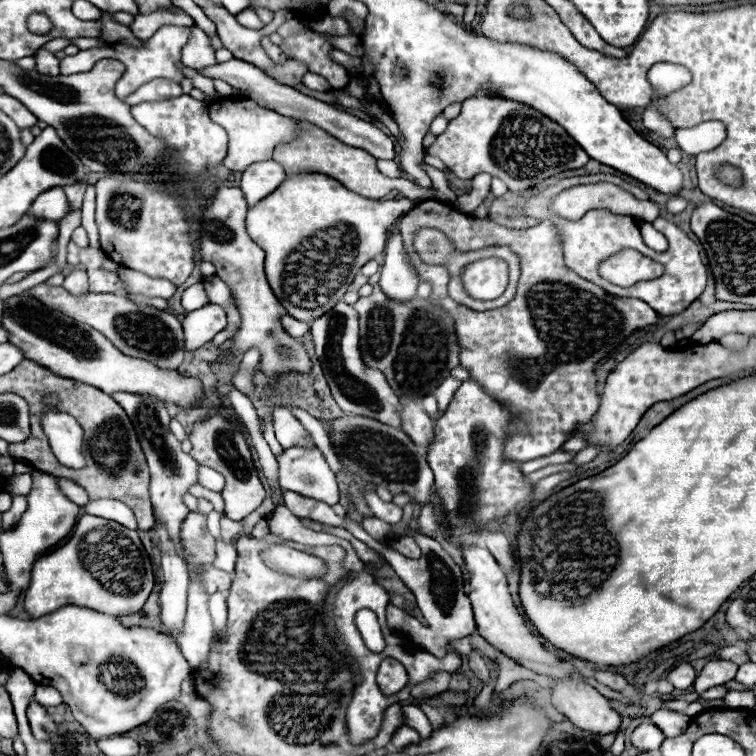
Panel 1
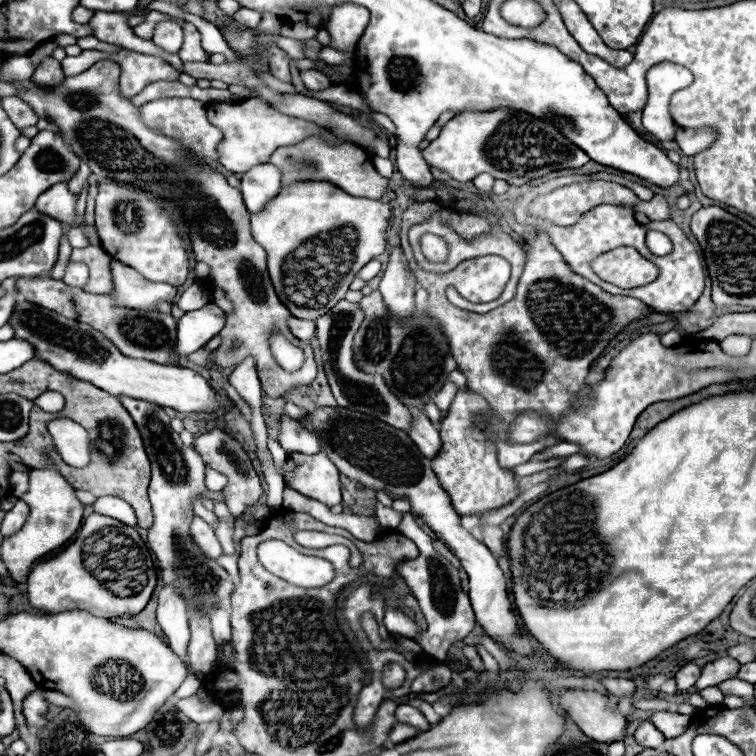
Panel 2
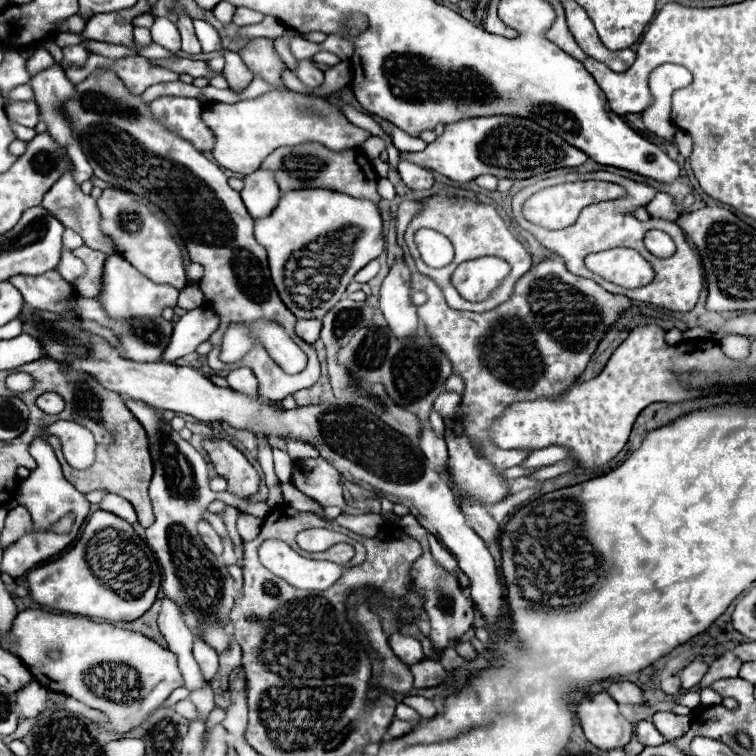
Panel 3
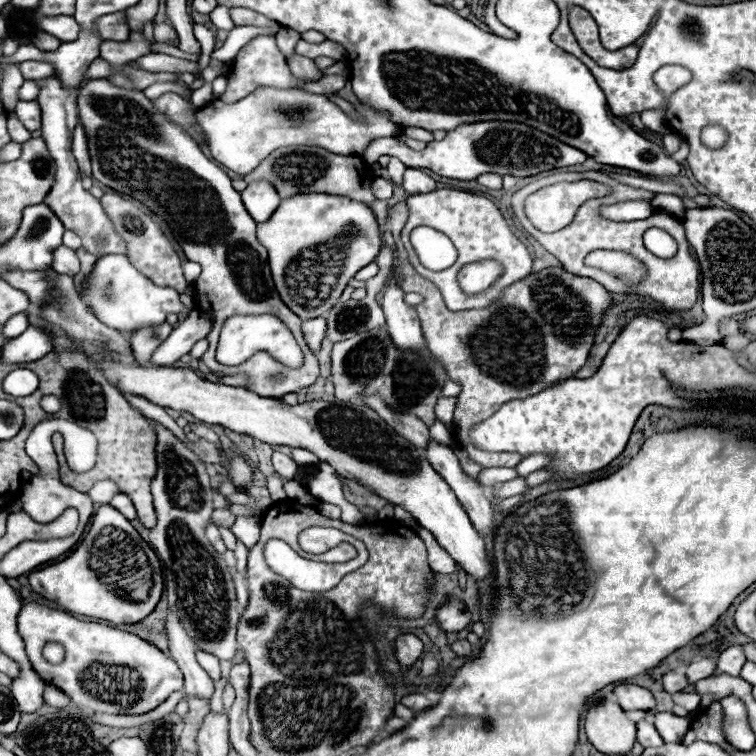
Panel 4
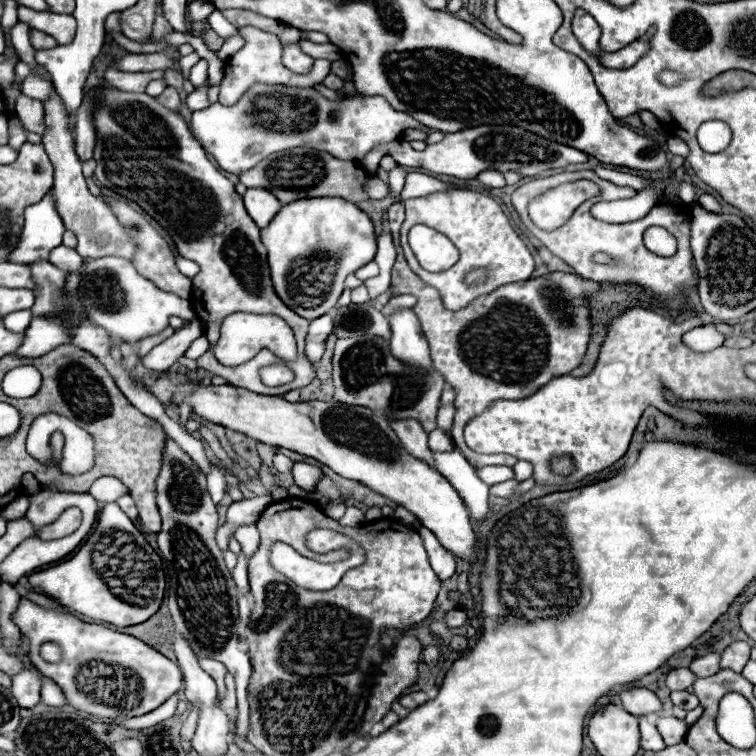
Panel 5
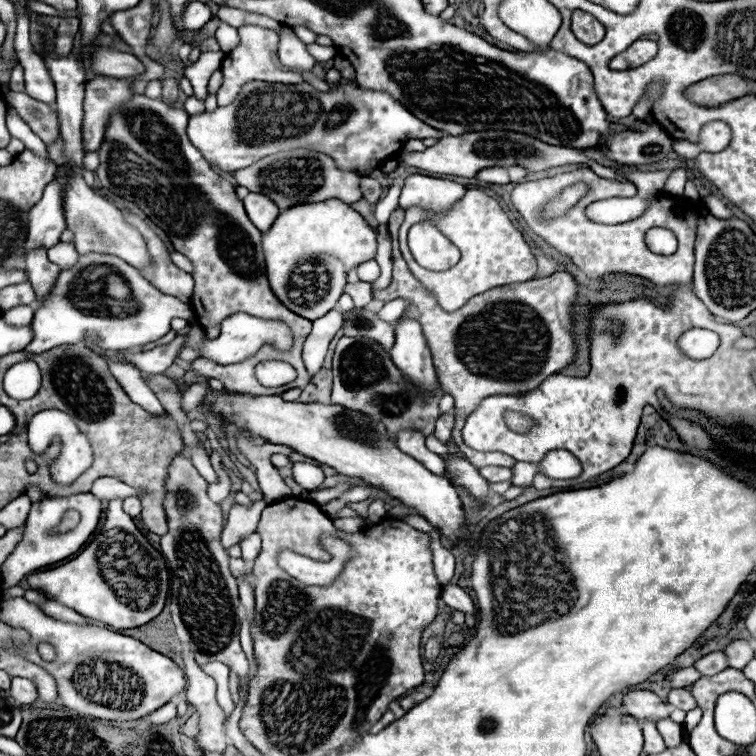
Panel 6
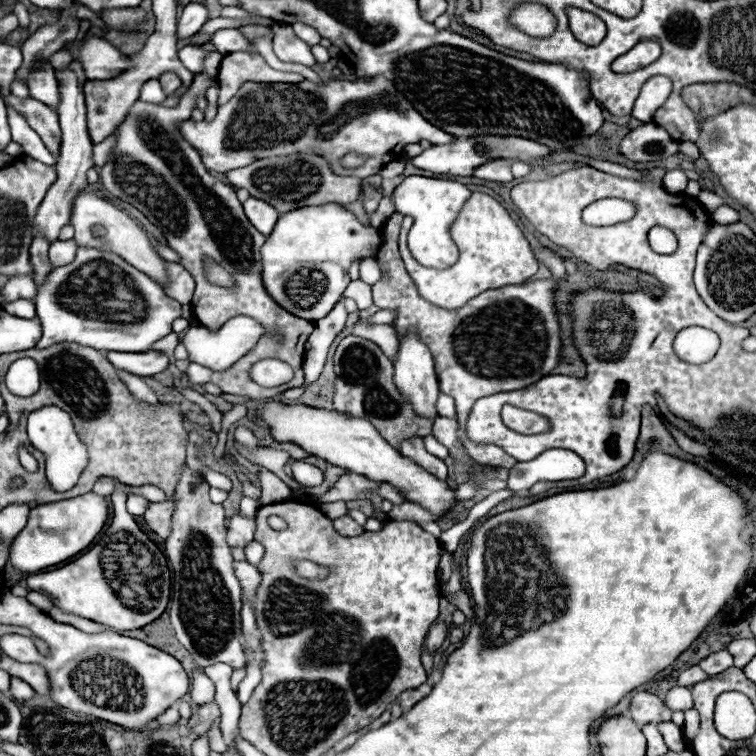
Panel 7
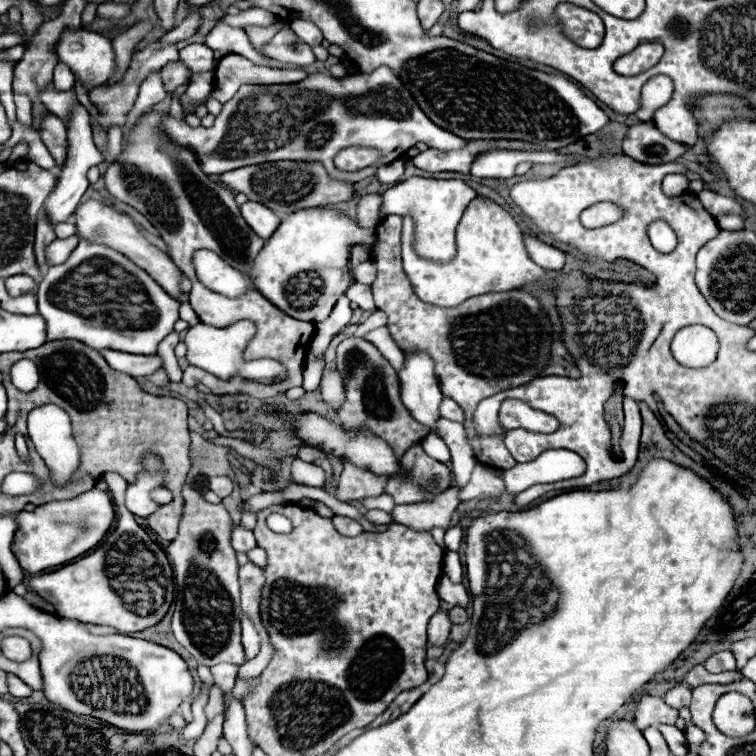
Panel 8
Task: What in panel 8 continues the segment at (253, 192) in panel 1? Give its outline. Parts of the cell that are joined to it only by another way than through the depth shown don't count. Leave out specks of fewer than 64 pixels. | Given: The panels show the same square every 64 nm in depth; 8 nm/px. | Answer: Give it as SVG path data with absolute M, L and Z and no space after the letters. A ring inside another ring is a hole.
M246 202L242 208L242 218L246 220L246 224L262 238L268 240L276 228L280 226L280 218L276 214L270 214L270 210L266 210L266 206L258 206L258 202Z

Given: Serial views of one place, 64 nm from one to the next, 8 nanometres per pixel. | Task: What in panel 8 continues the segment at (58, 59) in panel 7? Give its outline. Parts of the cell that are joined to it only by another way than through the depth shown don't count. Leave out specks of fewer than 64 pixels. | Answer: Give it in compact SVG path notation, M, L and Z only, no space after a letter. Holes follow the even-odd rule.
M58 64L54 68L54 88L58 92L68 92L68 90L74 88L74 74L62 64Z

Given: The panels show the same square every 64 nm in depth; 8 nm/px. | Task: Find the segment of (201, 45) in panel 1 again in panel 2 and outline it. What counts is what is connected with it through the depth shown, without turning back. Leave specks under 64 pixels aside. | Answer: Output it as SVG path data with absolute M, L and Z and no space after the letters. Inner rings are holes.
M184 22L182 30L184 30L184 46L178 52L180 58L182 60L192 60L192 62L206 62L208 60L208 52L202 50L202 46L200 46L200 34L194 28L194 24Z

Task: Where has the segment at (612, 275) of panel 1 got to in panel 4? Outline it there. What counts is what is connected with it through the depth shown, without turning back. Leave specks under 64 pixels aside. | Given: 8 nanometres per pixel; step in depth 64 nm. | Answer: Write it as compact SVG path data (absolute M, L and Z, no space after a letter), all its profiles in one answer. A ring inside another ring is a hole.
M614 250L592 252L588 256L586 264L602 268L602 270L606 270L610 274L616 274L622 280L626 280L628 284L638 284L642 280L642 276L644 276L644 266L626 252L614 252Z

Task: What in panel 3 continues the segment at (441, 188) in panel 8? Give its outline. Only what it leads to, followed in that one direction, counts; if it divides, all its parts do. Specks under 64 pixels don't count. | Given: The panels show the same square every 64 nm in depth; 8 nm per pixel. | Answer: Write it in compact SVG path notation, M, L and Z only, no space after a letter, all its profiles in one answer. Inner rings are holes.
M400 160L400 176L410 190L428 190L434 186L434 178L428 170L414 166L406 160ZM418 230L414 234L414 242L420 250L422 260L430 266L430 268L442 268L448 266L450 260L454 258L454 248L452 242L434 230Z

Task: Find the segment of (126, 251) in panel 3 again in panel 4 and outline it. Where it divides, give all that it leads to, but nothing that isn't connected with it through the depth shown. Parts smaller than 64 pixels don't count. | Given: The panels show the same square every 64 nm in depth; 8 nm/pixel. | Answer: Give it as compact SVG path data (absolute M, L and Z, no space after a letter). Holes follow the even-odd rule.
M104 194L102 196L102 206L106 210L106 214L110 214L114 228L118 230L118 234L122 234L122 238L126 240L126 244L130 246L128 250L128 258L130 262L144 274L148 276L154 284L158 286L168 286L178 290L180 294L186 292L186 288L190 286L182 274L180 268L180 256L176 254L174 246L170 244L170 240L164 236L164 232L160 230L160 226L156 222L150 220L150 216L138 208L138 202L134 198L126 198L122 194Z

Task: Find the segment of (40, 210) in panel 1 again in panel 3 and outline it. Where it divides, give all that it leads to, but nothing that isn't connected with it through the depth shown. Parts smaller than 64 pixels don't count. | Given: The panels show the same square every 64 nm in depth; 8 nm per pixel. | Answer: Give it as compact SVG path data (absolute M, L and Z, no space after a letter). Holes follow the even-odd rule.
M66 168L62 172L62 178L58 182L54 182L54 186L44 194L44 200L42 200L40 206L46 208L46 210L50 210L50 214L54 214L54 218L58 218L66 228L76 230L82 236L82 240L84 240L84 244L88 248L100 250L100 252L106 252L106 254L116 254L118 252L114 240L100 230L102 216L98 212L96 200L80 190L80 186L74 182L74 170L72 168Z

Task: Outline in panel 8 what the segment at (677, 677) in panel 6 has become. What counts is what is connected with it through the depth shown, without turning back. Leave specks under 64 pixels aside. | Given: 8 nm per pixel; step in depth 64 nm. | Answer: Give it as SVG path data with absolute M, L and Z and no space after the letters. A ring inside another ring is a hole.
M702 664L694 666L684 678L684 682L688 686L692 686L692 688L702 686L702 684L730 684L730 682L736 682L736 680L742 680L740 672L734 672L734 674L710 674Z

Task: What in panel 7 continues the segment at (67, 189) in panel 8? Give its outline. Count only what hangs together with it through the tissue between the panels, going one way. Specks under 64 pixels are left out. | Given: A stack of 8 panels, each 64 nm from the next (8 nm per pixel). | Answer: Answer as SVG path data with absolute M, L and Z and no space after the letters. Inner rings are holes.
M70 66L60 74L60 94L62 94L62 102L58 108L58 116L60 116L60 126L62 126L62 150L60 150L58 162L54 166L58 172L58 178L50 186L44 202L40 204L40 208L36 212L36 220L34 220L36 232L46 234L46 238L50 238L50 242L58 240L58 230L70 222L70 212L72 212L74 200L88 186L86 172L94 166L94 160L92 160L94 144L88 136L88 126L86 126L84 94L78 90L76 74L70 70Z

